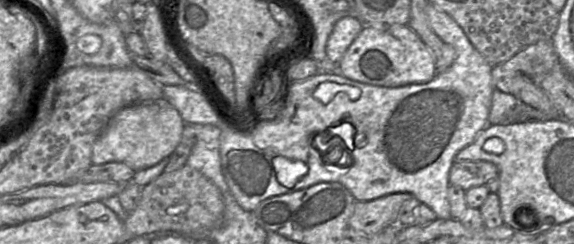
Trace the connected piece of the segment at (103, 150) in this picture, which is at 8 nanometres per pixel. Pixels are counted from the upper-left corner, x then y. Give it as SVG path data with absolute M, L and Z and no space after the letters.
M164 98L127 106L110 119L95 141L91 162L120 162L135 171L152 167L172 155L181 140L184 126L178 111Z

